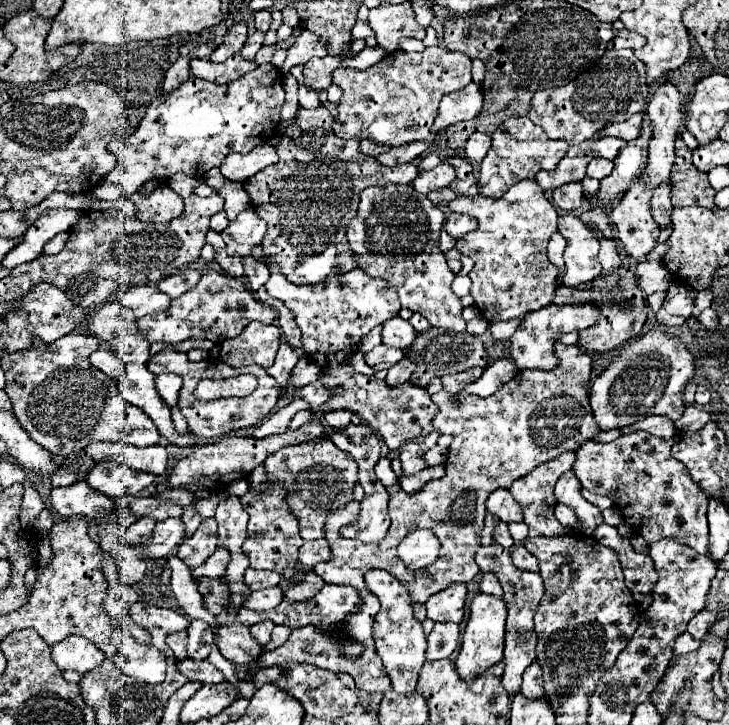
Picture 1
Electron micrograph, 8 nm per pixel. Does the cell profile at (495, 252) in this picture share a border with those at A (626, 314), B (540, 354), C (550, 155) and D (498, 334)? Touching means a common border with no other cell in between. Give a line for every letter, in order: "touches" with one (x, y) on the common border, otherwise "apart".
A: touches (554, 293)
B: touches (538, 310)
C: touches (506, 190)
D: touches (507, 320)

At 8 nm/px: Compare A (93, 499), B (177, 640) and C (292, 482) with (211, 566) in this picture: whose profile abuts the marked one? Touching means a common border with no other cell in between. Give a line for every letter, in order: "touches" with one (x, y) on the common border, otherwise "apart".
A: apart
B: apart
C: apart

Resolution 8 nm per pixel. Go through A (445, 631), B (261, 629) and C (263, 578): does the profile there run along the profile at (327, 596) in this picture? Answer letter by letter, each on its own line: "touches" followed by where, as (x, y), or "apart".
A: apart
B: touches (264, 619)
C: apart

